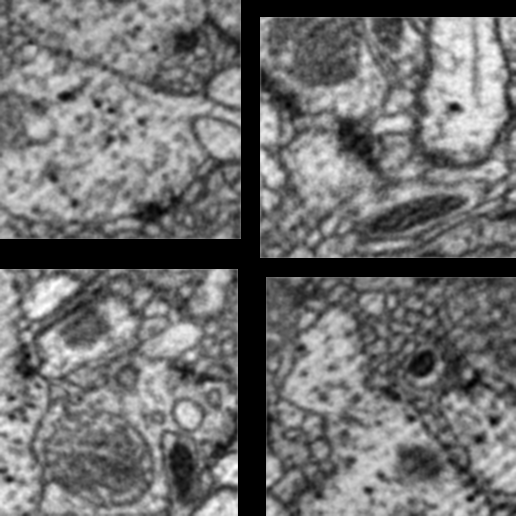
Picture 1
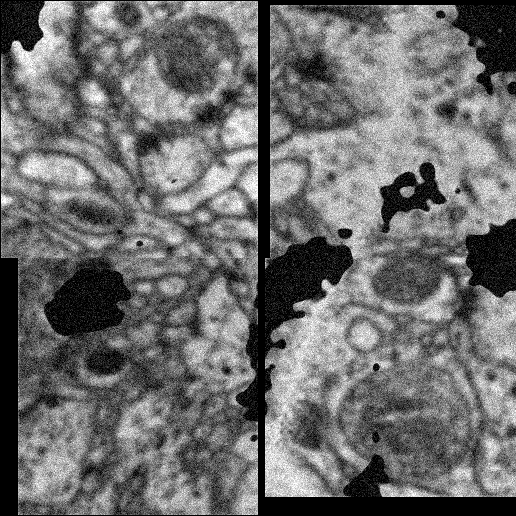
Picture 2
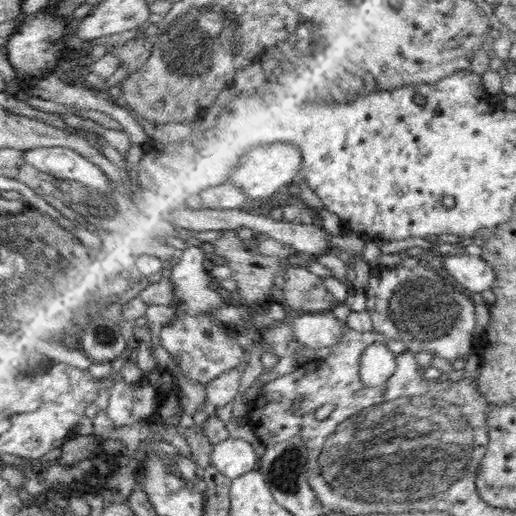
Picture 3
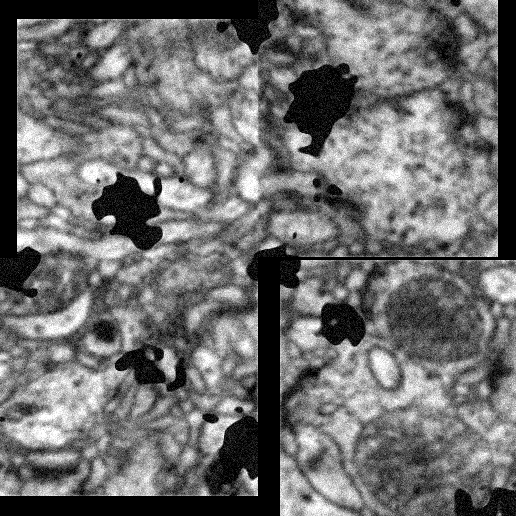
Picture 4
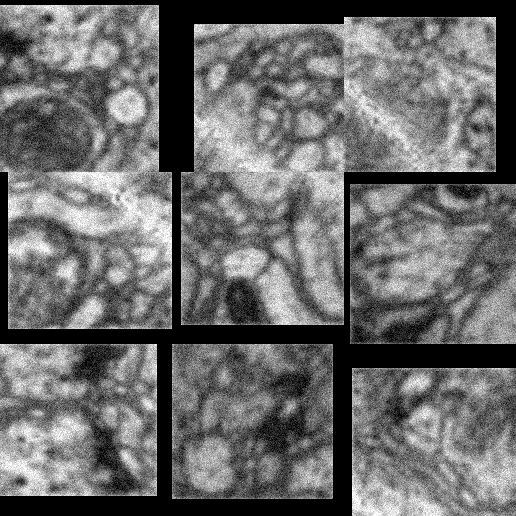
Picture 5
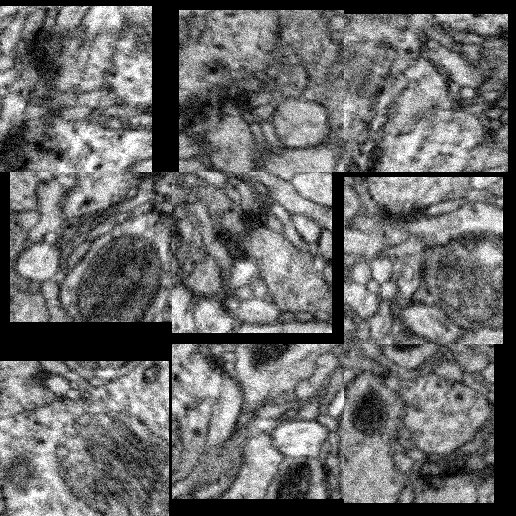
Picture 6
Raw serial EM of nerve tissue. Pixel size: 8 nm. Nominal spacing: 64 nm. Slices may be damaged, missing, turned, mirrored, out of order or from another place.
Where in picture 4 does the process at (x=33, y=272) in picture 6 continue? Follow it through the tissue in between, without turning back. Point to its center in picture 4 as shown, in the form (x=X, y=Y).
(x=507, y=286)

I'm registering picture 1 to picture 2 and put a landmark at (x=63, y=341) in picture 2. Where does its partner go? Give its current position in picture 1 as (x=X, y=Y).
(x=447, y=333)

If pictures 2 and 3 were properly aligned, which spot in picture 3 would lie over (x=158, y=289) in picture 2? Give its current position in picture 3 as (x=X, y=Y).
(x=135, y=268)

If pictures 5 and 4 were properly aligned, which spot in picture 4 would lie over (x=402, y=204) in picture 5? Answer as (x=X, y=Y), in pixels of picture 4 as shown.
(x=54, y=357)

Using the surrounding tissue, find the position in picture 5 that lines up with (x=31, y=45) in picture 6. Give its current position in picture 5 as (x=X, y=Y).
(x=95, y=354)

